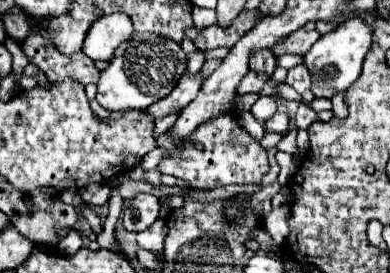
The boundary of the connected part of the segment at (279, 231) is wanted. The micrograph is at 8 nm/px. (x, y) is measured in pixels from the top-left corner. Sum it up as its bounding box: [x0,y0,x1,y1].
[263,205,289,245]

